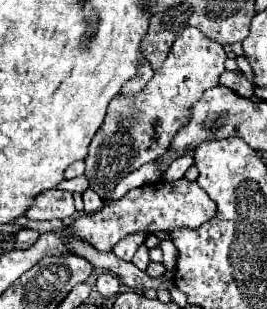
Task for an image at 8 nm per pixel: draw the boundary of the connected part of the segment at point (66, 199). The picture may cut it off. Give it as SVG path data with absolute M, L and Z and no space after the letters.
M47 190L47 194L39 194L39 198L35 198L31 208L25 212L25 216L33 220L65 220L73 214L73 194L63 190Z

